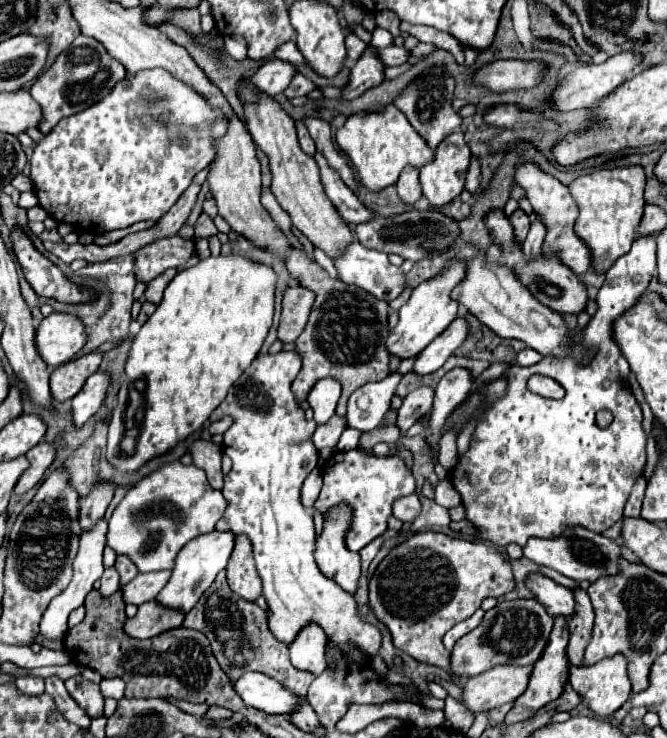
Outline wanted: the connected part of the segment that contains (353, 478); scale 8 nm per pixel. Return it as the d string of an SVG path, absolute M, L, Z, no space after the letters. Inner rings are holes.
M336 451L328 459L324 473L324 487L316 501L316 509L326 515L336 503L350 503L354 509L352 529L346 535L346 545L350 551L360 551L370 541L380 537L388 529L388 519L392 517L392 503L400 497L412 495L416 491L414 477L400 457L376 457L364 451Z

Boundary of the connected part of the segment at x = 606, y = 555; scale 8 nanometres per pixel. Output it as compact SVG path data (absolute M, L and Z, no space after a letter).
M576 525L576 529L568 529L568 533L564 533L564 537L552 537L552 539L542 539L542 537L530 537L528 543L524 545L524 557L528 557L530 561L538 563L538 565L546 565L570 579L574 579L576 583L588 579L588 581L596 581L604 575L614 575L618 571L618 557L620 557L620 549L614 541L606 539L600 533L592 533L588 529L580 529L580 525Z

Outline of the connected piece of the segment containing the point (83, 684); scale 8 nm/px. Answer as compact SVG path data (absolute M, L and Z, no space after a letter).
M76 675L66 681L66 689L72 695L72 699L88 713L90 719L104 715L104 697L98 685L86 681L82 675Z

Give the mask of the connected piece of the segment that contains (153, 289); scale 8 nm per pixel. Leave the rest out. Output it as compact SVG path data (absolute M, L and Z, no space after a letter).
M166 269L162 275L158 275L156 279L152 279L152 281L148 283L148 287L146 287L146 293L144 293L146 301L158 305L160 299L162 299L162 293L164 293L164 289L166 289L166 285L172 281L172 277L174 277L176 273L178 273L176 269Z

